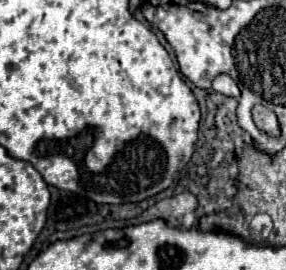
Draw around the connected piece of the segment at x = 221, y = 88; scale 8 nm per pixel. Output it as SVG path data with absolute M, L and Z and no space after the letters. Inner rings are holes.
M219 74L215 80L213 80L213 90L215 92L221 92L223 96L239 96L239 86L235 84L235 80L227 74Z

